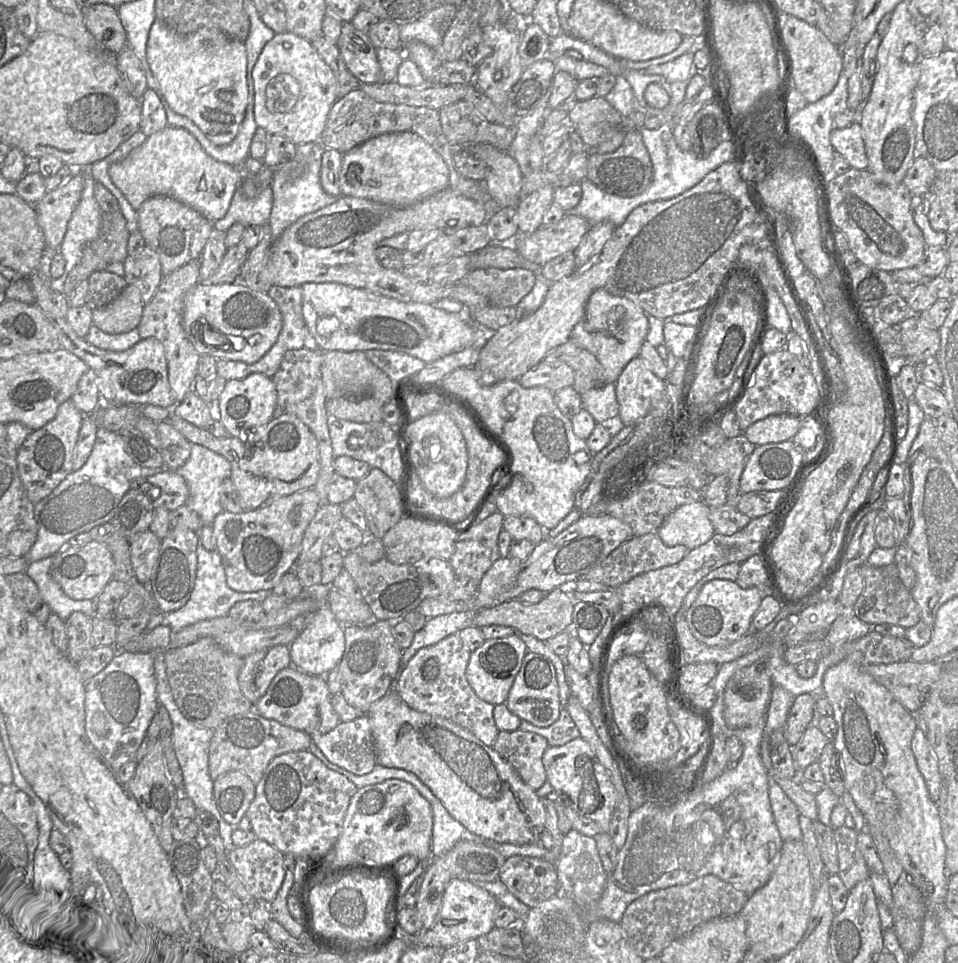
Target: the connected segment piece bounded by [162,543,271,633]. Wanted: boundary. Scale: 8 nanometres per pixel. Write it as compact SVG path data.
M200 543L197 546L197 572L191 596L181 608L165 614L162 624L168 626L172 633L196 622L216 617L226 616L231 607L244 600L253 600L262 603L271 591L237 592L232 590L226 582L225 570L220 554L216 551L206 550Z

